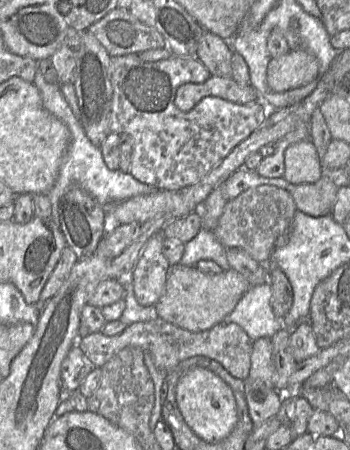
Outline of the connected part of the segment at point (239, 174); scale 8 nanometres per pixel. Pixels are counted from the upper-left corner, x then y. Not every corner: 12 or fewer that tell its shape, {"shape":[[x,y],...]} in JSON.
{"shape":[[241,168],[223,184],[227,198],[260,185],[291,191],[283,177],[267,178],[256,170]]}

